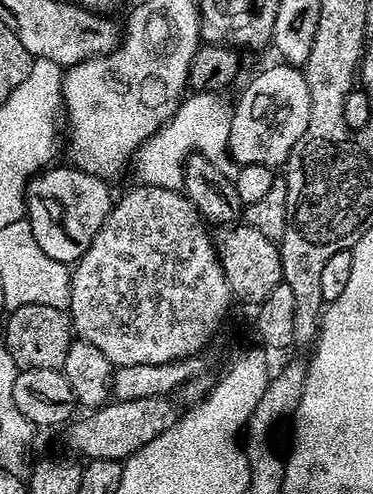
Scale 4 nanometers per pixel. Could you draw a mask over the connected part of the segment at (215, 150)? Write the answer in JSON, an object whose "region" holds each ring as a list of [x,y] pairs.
{"region":[[[193,91],[181,99],[171,120],[145,144],[141,144],[134,157],[136,176],[140,179],[137,181],[141,185],[179,189],[184,183],[184,165],[193,154],[205,156],[210,163],[218,166],[218,170],[222,170],[222,174],[235,177],[238,165],[228,155],[232,108],[222,96],[215,91]]]}

